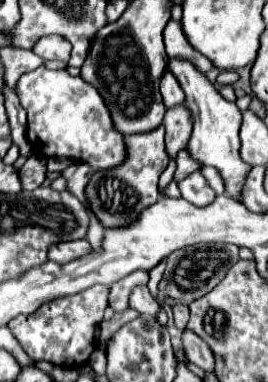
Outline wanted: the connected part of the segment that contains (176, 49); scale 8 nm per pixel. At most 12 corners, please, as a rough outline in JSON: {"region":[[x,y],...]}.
{"region":[[181,23],[165,27],[165,49],[169,57],[191,61],[203,73],[215,65],[191,47]]}

